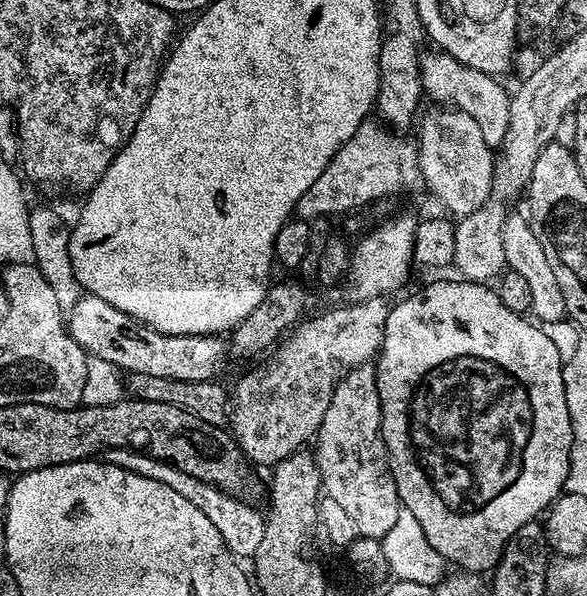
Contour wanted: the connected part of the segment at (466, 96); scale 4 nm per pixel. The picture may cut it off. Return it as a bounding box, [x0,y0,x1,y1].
[420,50,510,148]

